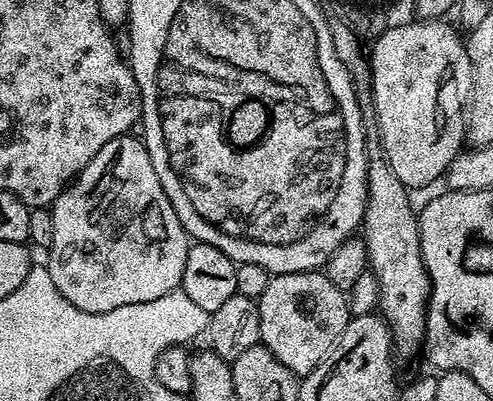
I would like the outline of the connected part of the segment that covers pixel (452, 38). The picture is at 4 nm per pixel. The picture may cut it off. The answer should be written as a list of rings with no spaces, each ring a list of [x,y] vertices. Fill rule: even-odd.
[[[412,18],[409,24],[393,23],[375,37],[372,52],[370,48],[374,126],[380,131],[380,146],[390,170],[398,174],[409,190],[439,181],[466,144],[464,110],[472,92],[472,63],[465,37],[446,21],[444,18]]]

